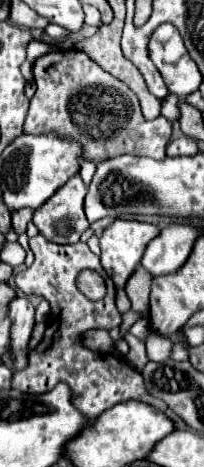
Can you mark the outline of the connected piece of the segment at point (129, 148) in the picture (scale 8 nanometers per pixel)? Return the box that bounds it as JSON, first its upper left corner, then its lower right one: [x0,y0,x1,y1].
[23,50,171,160]

